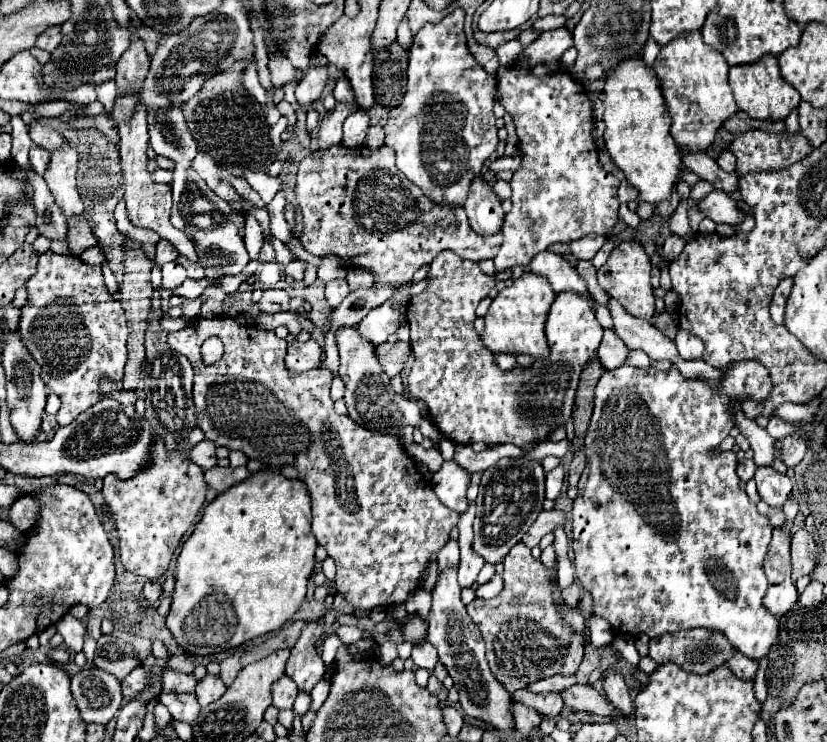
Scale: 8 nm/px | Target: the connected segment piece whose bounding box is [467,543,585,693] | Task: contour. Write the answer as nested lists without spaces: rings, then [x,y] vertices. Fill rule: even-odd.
[[[523,543],[509,551],[503,565],[503,591],[493,599],[473,599],[467,605],[473,623],[479,627],[485,639],[491,673],[509,693],[515,693],[529,683],[551,675],[573,675],[585,655],[585,641],[561,619],[551,591],[553,571],[547,569],[539,559],[533,559],[529,547]],[[519,593],[523,593],[521,599],[517,599]]]

